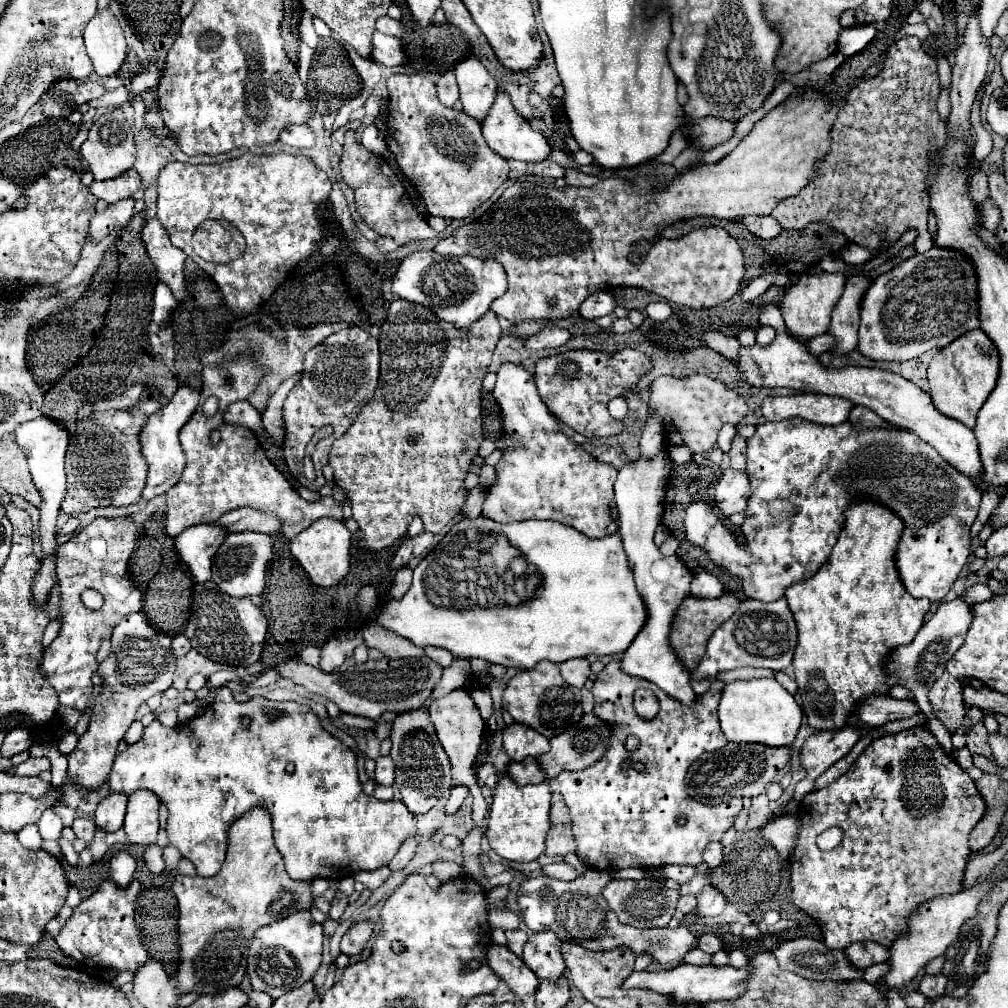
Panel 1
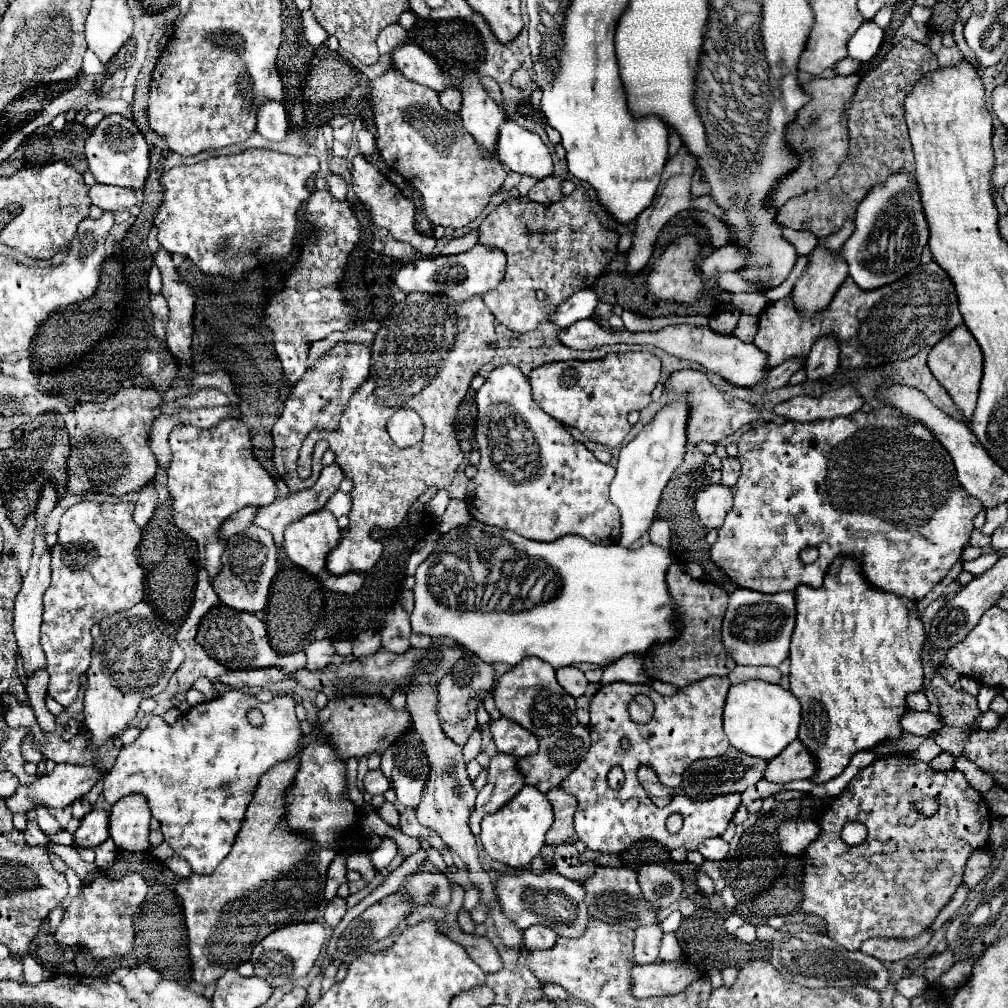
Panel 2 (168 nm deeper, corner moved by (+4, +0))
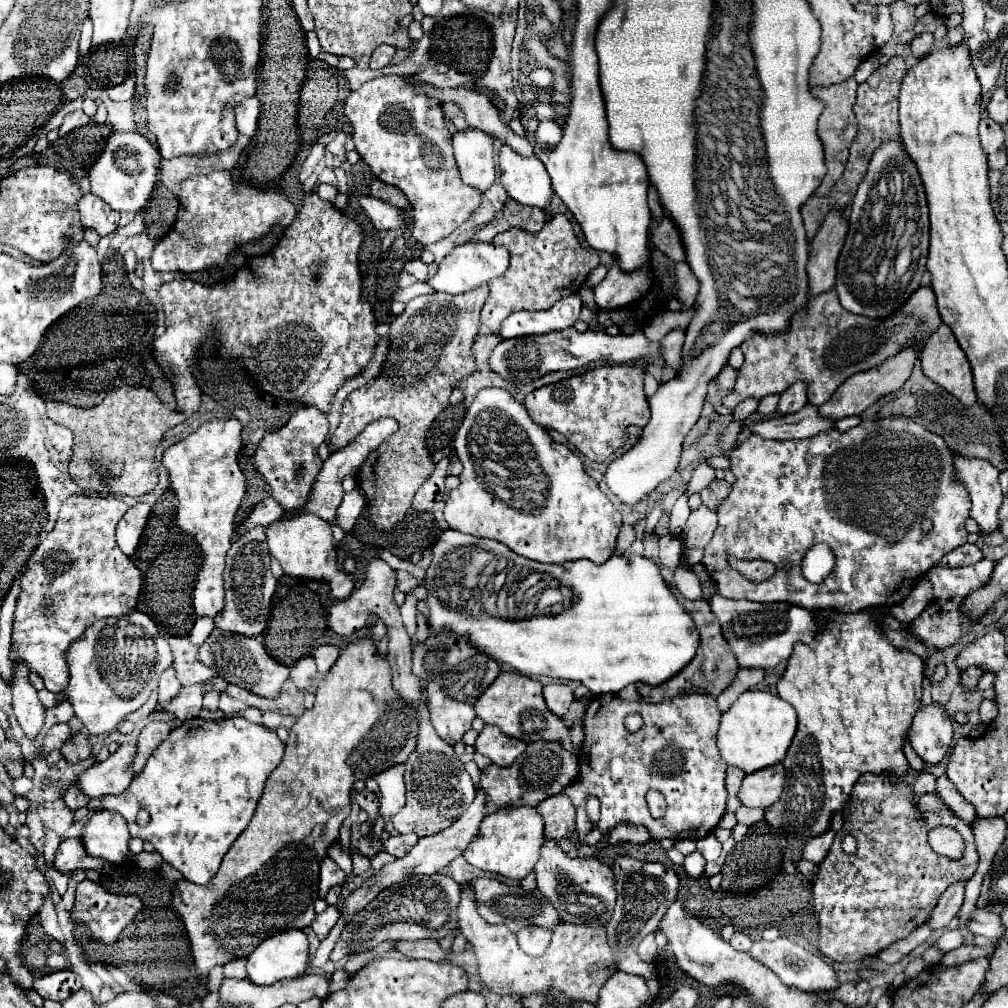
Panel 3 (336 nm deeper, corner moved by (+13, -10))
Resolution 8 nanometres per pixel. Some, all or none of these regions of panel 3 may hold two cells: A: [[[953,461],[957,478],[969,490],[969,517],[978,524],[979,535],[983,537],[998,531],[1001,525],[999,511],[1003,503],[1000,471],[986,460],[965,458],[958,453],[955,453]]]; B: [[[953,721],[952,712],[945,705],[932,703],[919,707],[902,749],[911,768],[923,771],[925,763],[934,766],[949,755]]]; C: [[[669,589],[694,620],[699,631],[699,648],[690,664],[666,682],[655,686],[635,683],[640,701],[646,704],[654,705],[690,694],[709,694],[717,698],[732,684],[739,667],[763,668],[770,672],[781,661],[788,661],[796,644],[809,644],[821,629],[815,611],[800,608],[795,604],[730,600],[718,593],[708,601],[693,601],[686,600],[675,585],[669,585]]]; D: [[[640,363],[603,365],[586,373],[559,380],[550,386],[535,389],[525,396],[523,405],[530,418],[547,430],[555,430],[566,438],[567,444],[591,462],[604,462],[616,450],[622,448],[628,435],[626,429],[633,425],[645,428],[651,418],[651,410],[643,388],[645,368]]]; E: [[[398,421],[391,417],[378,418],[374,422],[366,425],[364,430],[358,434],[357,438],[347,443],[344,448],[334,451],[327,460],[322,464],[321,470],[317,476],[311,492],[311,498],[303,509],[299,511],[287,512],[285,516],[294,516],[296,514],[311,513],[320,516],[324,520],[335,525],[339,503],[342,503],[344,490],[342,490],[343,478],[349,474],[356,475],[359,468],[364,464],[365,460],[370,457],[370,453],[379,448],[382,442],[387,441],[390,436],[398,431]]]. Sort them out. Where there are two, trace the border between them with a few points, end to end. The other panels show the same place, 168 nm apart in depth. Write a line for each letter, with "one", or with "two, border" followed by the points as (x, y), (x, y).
A: one
B: two, border (907, 737), (912, 749), (925, 762)
C: two, border (708, 601), (707, 604), (719, 622), (722, 635), (739, 666)
D: one
E: one

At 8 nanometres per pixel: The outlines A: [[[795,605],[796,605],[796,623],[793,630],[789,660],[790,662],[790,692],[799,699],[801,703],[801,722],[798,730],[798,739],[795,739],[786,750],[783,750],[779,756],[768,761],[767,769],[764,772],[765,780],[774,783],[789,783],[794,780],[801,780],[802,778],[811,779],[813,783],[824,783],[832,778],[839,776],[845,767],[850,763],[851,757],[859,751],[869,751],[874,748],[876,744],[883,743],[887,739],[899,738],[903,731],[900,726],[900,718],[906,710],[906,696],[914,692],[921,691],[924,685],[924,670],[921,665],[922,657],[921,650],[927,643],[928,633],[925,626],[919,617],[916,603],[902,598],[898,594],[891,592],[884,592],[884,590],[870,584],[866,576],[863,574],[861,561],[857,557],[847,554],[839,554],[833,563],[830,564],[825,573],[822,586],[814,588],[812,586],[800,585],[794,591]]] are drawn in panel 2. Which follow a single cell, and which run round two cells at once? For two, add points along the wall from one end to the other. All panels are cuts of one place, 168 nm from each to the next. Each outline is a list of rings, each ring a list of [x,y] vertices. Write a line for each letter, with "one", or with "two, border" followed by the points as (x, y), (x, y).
A: two, border (797, 739), (802, 742), (816, 760), (817, 768), (811, 779)

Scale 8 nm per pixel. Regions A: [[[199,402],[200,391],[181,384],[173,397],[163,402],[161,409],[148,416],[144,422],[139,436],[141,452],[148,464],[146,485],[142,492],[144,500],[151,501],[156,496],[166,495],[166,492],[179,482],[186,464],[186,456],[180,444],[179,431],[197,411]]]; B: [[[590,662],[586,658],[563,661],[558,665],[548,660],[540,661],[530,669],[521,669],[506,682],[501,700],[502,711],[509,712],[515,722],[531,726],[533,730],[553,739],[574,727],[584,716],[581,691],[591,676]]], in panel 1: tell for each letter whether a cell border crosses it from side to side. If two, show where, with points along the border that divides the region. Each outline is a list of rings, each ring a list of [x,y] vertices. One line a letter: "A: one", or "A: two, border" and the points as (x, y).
A: one
B: two, border (559, 665), (560, 675), (568, 683), (575, 685), (579, 689)

